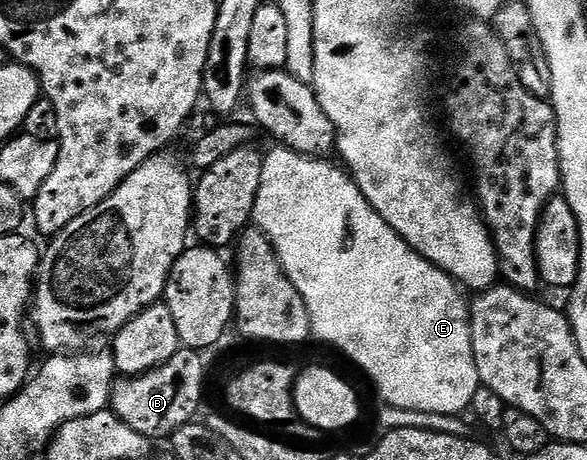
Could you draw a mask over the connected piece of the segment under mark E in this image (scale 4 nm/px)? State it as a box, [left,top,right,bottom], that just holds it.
[253,148,479,438]

